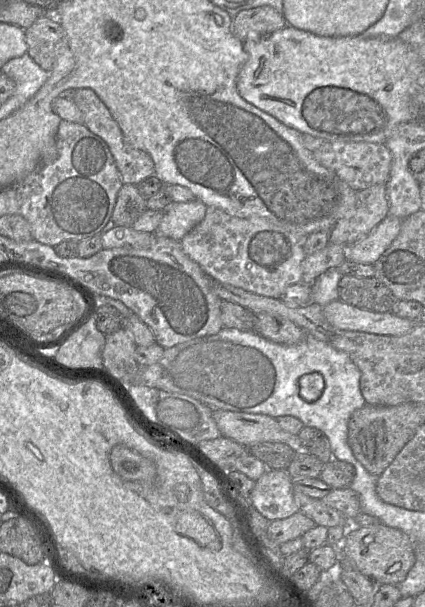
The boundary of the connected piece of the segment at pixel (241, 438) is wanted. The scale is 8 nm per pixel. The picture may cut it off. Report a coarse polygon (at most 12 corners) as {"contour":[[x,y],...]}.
{"contour":[[212,409],[223,437],[245,446],[281,442],[298,435],[264,414]]}

